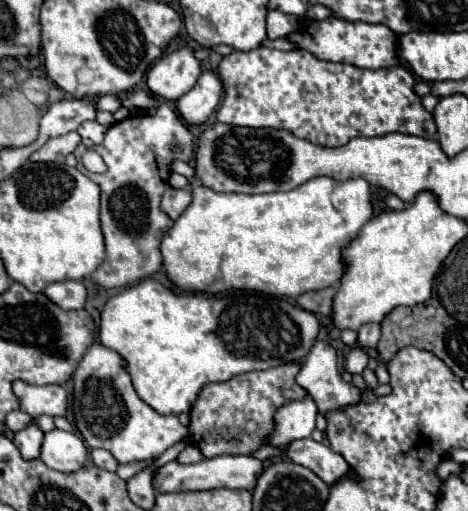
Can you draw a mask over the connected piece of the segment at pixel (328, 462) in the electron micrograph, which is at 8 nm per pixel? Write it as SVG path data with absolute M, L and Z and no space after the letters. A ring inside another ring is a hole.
M311 437L291 441L285 447L285 453L293 463L311 469L327 485L333 485L333 481L337 481L337 477L341 477L341 473L349 469L349 465L345 465L345 461L341 461L341 457L333 453L333 449L329 449L325 443L313 441Z

